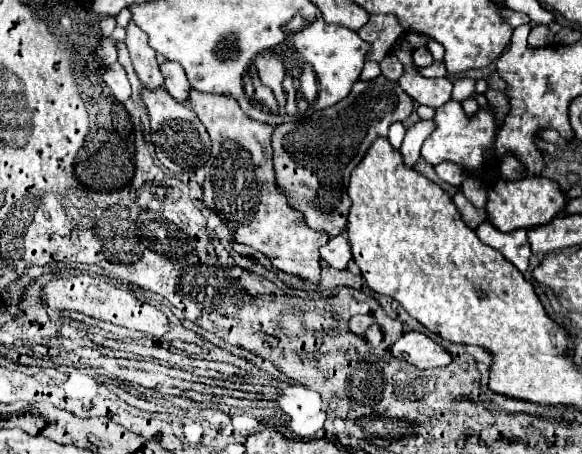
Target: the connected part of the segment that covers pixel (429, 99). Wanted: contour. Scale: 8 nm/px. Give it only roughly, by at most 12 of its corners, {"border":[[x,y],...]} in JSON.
{"border":[[400,37],[394,55],[404,65],[400,87],[420,105],[440,109],[452,95],[446,77],[426,79],[412,47]]}

